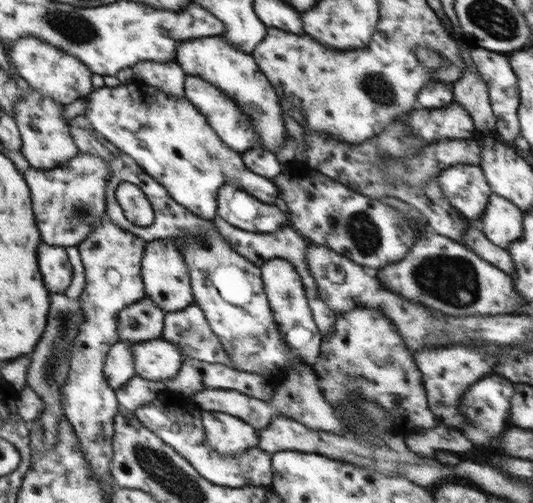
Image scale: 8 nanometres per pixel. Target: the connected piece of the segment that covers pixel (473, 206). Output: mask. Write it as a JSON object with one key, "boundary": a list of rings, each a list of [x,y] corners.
{"boundary":[[[453,165],[442,171],[437,180],[450,205],[472,222],[479,222],[488,207],[492,187],[479,165]]]}

